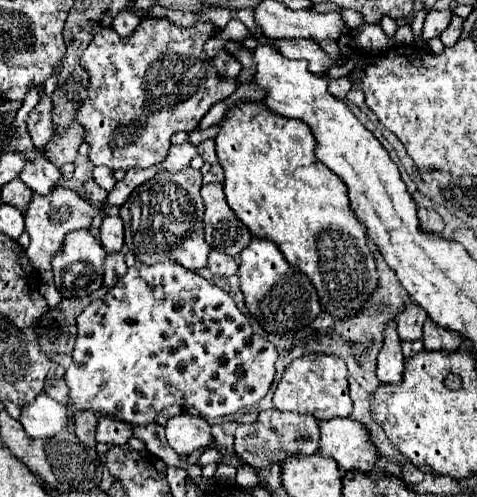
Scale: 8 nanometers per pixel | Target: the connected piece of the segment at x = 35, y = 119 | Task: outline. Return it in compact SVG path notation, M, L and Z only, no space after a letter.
M42 92L40 102L26 118L26 126L28 126L30 138L32 138L36 148L44 148L44 144L48 144L48 140L54 134L54 124L52 124L50 112L52 112L52 100L48 98L46 92Z

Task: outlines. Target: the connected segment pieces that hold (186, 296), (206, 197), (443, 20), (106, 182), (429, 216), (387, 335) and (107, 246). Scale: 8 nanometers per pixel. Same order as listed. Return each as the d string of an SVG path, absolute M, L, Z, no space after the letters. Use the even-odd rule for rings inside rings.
M172 260L158 262L152 266L144 266L144 264L138 268L132 266L132 268L128 268L126 276L122 276L118 280L118 284L108 290L108 294L104 298L88 304L88 308L78 316L78 334L76 334L76 344L74 344L74 352L72 352L72 364L64 372L64 380L68 384L68 404L66 404L68 418L74 420L76 414L90 410L94 414L110 416L110 418L116 418L120 422L132 424L132 426L146 426L146 424L154 422L156 414L162 408L178 404L182 408L196 408L206 420L214 420L214 418L238 412L246 406L260 402L266 396L266 392L270 390L270 384L276 376L276 366L274 366L276 360L278 360L276 346L252 330L250 320L236 308L234 300L224 290L220 290L218 286L210 284L208 280L198 276L196 272L182 268L180 264L174 264Z
M212 182L202 186L202 202L204 202L204 230L208 246L232 258L238 258L240 250L246 248L248 242L252 240L252 234L230 210L222 184Z
M442 10L442 12L428 12L426 22L424 22L424 34L422 34L422 42L436 38L444 32L444 28L448 28L448 24L452 22L452 12L450 10Z
M94 166L94 180L96 184L100 184L104 190L112 190L116 180L114 180L114 174L110 168L104 168L104 166Z
M420 208L418 210L418 218L420 218L420 224L422 224L422 230L426 230L426 232L438 232L440 234L444 230L444 220L434 210Z
M390 320L384 332L384 346L376 358L376 376L382 384L396 384L402 380L402 370L404 356L400 350L400 338L394 320Z
M106 216L100 226L100 242L106 252L120 252L124 246L124 228L118 216Z

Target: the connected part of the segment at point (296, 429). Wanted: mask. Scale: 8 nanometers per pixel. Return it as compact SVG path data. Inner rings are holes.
M270 408L260 412L256 422L240 424L234 436L236 436L234 450L238 452L238 456L254 468L266 468L272 464L282 464L292 454L314 454L318 450L320 430L312 414L292 414Z

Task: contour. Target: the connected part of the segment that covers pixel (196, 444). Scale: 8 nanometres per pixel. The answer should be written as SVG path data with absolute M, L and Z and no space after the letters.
M178 414L168 418L164 424L166 440L176 454L190 454L196 448L204 448L210 444L210 424L202 416Z

